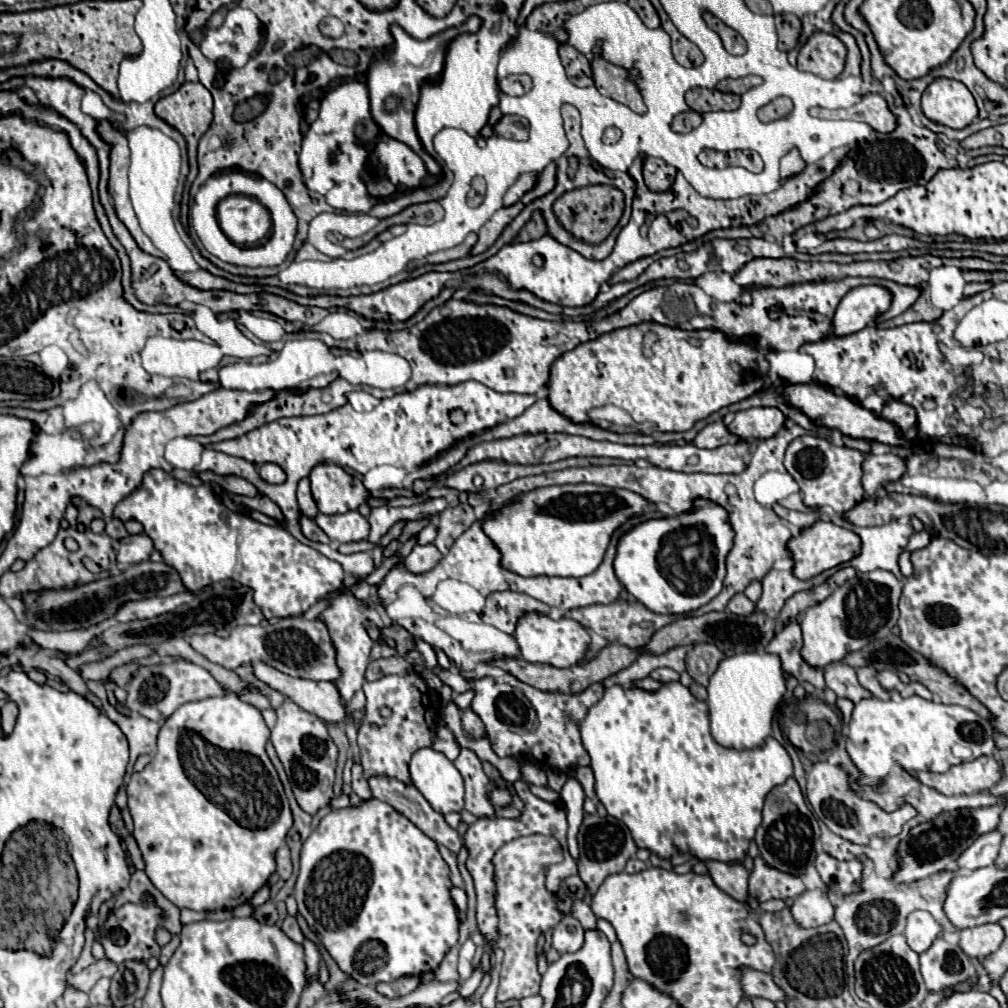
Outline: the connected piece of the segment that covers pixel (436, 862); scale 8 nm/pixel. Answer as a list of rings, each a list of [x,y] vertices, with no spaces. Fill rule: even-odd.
[[[371,798],[363,802],[361,808],[345,808],[345,810],[333,810],[327,814],[321,824],[313,830],[313,834],[303,842],[301,850],[301,868],[299,878],[295,884],[295,900],[299,906],[299,914],[307,920],[309,930],[317,936],[317,940],[323,944],[323,948],[329,952],[329,956],[337,962],[337,966],[351,978],[355,978],[359,984],[375,986],[379,982],[395,982],[403,976],[419,976],[427,972],[435,972],[443,956],[449,952],[451,946],[457,944],[459,938],[459,918],[457,908],[449,896],[451,880],[449,880],[449,868],[443,862],[443,858],[437,852],[437,846],[431,838],[427,838],[417,826],[413,826],[403,814],[393,810],[389,804]]]

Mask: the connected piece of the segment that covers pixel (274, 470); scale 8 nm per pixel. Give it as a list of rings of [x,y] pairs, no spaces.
[[[261,464],[259,474],[263,476],[263,480],[267,480],[271,484],[283,484],[285,482],[285,472],[277,464]]]

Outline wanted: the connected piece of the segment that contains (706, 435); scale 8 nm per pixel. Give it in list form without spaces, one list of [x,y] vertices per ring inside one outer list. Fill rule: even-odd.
[[[713,422],[709,426],[705,426],[697,438],[693,440],[693,444],[697,448],[719,448],[723,444],[731,444],[735,438],[727,432],[725,424],[723,422]]]

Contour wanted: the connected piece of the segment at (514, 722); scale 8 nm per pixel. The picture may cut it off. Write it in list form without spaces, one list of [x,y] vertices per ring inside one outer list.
[[[505,674],[501,678],[485,676],[483,680],[475,680],[473,690],[475,698],[471,702],[471,710],[483,720],[491,748],[499,758],[523,758],[539,764],[543,770],[559,772],[589,766],[589,756],[581,744],[577,724],[587,714],[587,708],[601,700],[601,684],[591,684],[579,694],[561,694],[537,690],[519,678]]]

